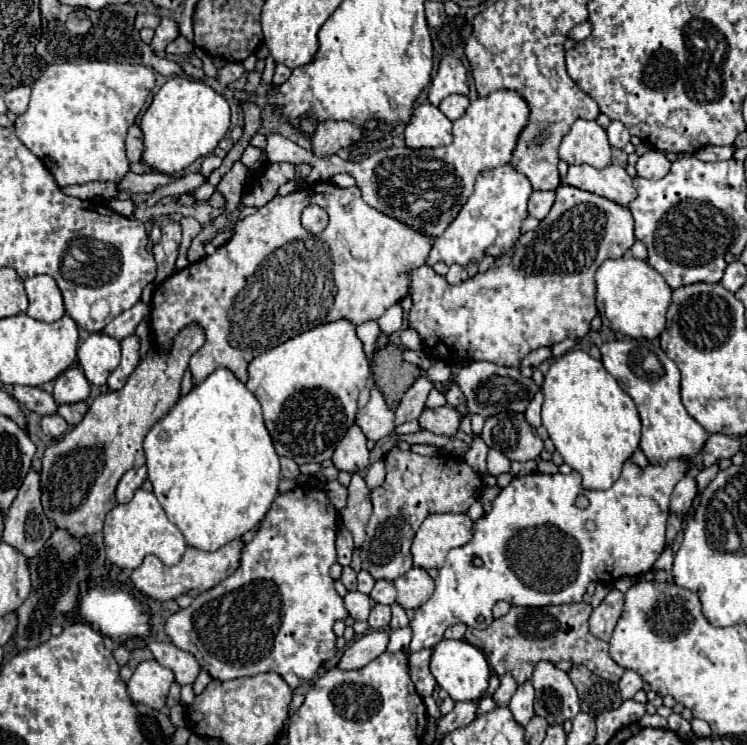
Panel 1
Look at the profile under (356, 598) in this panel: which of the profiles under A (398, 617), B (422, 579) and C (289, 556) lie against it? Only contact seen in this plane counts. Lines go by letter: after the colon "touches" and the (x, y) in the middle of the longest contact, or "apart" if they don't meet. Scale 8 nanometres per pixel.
A: apart
B: apart
C: touches (345, 608)

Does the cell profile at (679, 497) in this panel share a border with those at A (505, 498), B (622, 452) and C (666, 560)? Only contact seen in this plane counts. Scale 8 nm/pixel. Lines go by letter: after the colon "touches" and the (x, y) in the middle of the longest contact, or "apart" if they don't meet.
A: touches (672, 492)
B: apart
C: apart

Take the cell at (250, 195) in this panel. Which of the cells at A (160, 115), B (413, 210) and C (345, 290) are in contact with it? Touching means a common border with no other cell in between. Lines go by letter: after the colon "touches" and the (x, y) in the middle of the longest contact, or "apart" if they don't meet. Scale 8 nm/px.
A: apart
B: touches (282, 161)
C: touches (267, 202)

